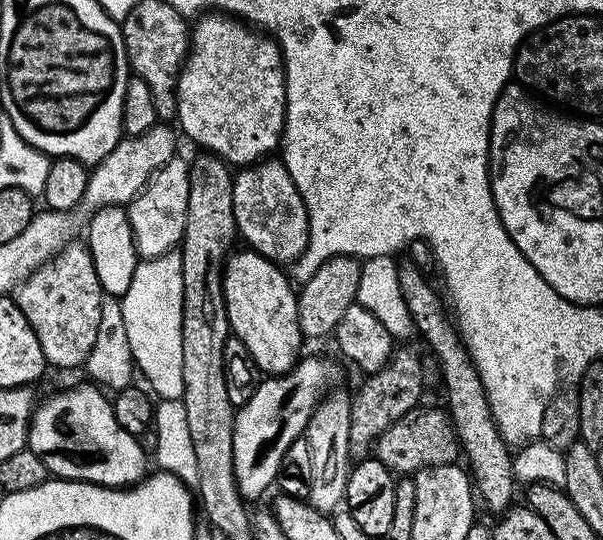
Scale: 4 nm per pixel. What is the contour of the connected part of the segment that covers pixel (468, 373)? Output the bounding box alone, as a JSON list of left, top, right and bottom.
[397,262,514,516]

